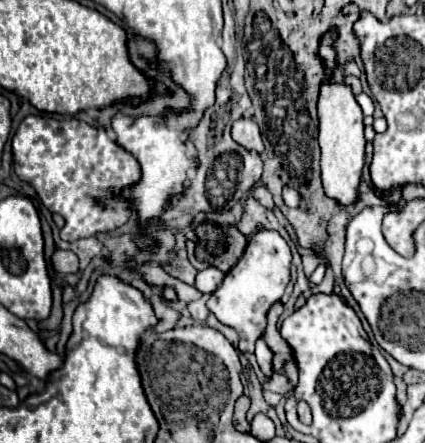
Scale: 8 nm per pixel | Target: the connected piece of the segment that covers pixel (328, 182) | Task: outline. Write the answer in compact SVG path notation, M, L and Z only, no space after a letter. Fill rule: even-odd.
M329 29L319 39L319 59L325 79L321 81L317 115L319 115L319 147L321 147L321 179L325 193L341 205L353 205L357 201L357 185L361 181L361 169L365 163L365 137L363 137L363 111L351 91L351 85L333 77L337 69L335 51L337 29Z

